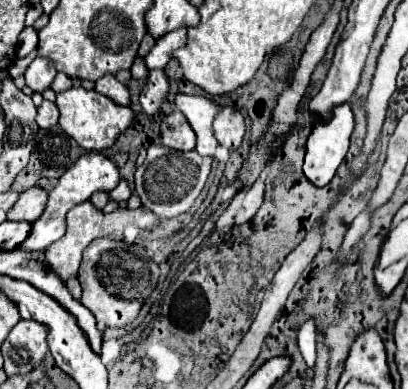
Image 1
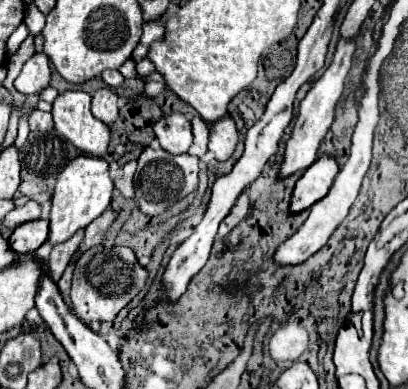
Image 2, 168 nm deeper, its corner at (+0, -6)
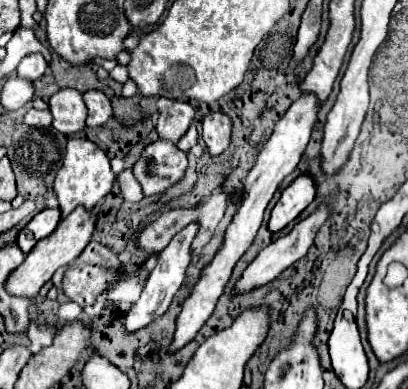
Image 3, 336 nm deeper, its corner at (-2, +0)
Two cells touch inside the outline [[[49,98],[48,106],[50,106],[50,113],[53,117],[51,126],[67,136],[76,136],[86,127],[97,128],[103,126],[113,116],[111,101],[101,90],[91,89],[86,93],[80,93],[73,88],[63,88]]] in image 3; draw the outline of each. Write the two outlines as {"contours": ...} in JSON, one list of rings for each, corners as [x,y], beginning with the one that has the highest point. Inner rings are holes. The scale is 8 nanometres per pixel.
{"contours":[[[[63,88],[49,98],[48,106],[53,117],[51,126],[55,130],[67,136],[76,136],[86,129],[88,109],[83,93],[73,88]]],[[[88,90],[83,93],[84,104],[88,109],[85,120],[86,127],[97,128],[103,126],[113,116],[110,99],[101,90]]]]}

